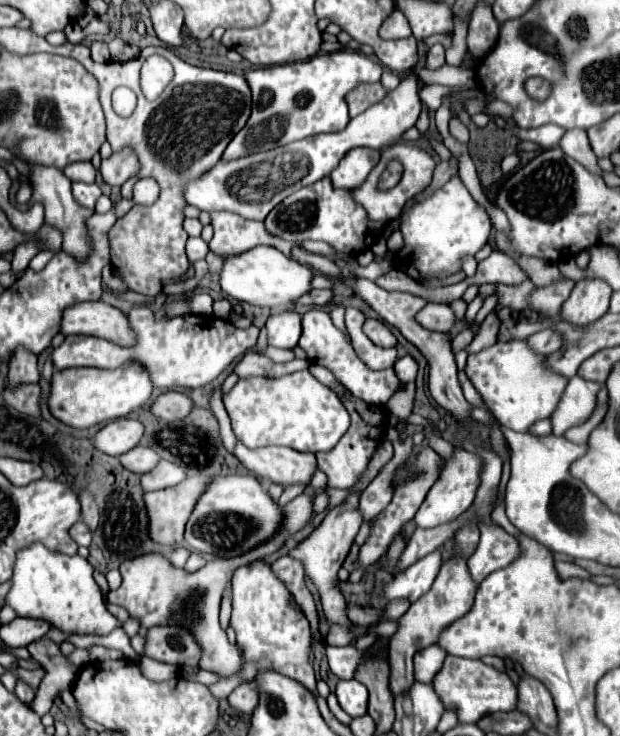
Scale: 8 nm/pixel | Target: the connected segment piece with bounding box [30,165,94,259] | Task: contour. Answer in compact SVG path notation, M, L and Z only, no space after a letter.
M32 165L32 185L34 185L34 195L32 201L42 201L44 209L46 209L46 223L62 229L64 233L64 245L62 249L68 251L70 255L74 255L76 259L86 259L88 251L90 251L90 241L86 235L86 219L94 213L92 209L84 209L80 207L74 197L72 197L72 189L70 189L70 179L56 167L38 167Z

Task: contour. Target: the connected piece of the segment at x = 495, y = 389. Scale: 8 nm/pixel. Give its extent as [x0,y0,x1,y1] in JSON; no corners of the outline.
[466,339,568,431]

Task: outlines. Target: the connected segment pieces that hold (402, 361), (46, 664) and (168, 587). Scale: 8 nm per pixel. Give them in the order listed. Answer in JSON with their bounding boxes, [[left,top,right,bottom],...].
[[394,355,418,385],[28,637,78,717],[108,493,312,677]]

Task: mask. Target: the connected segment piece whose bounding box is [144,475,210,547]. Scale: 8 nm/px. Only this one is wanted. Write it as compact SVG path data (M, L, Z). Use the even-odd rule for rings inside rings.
M188 477L182 483L168 487L168 489L160 489L160 491L152 491L152 493L144 493L144 503L146 503L146 513L150 519L150 539L154 539L154 543L160 545L180 545L184 541L184 527L186 521L198 501L198 497L202 495L202 491L206 489L210 477Z

